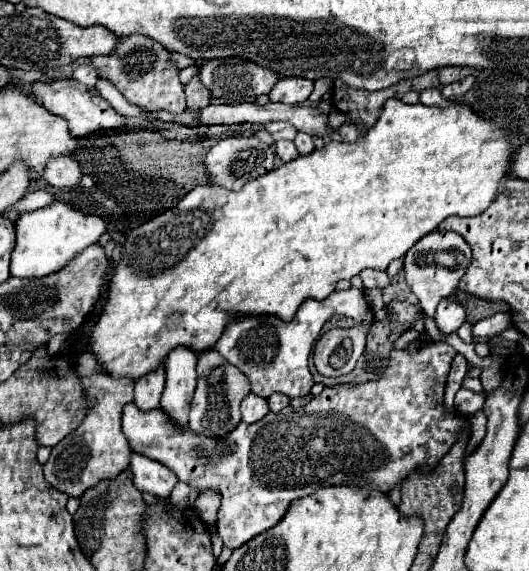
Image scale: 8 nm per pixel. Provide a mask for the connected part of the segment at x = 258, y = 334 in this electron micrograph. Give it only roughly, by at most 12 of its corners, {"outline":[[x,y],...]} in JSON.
{"outline":[[363,290],[305,300],[293,320],[229,316],[213,346],[251,392],[307,396],[333,316],[371,322]]}

